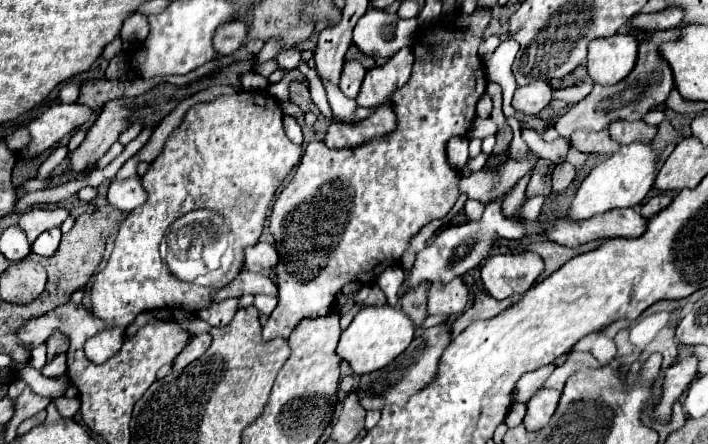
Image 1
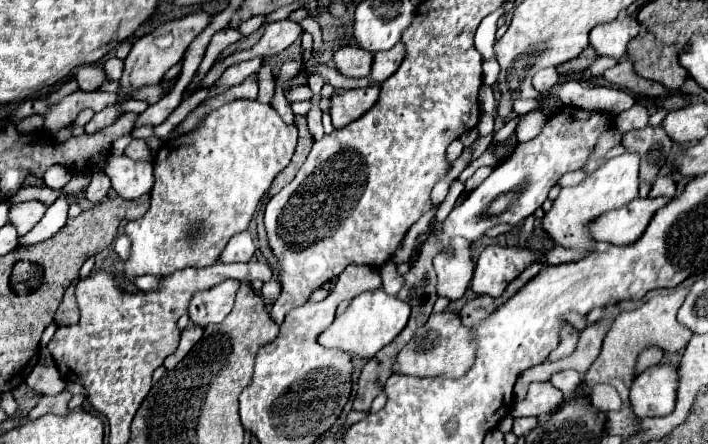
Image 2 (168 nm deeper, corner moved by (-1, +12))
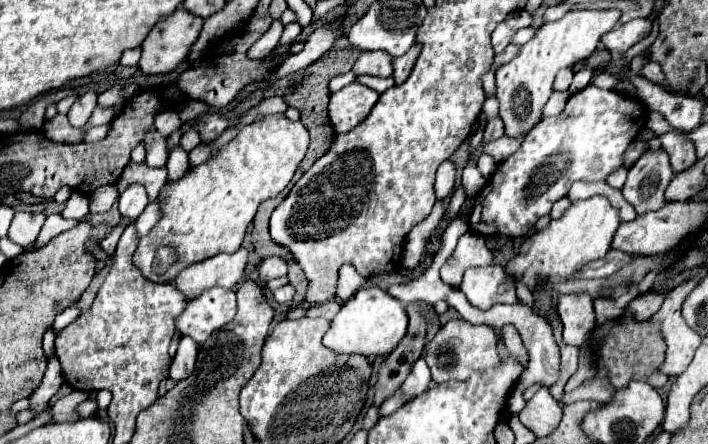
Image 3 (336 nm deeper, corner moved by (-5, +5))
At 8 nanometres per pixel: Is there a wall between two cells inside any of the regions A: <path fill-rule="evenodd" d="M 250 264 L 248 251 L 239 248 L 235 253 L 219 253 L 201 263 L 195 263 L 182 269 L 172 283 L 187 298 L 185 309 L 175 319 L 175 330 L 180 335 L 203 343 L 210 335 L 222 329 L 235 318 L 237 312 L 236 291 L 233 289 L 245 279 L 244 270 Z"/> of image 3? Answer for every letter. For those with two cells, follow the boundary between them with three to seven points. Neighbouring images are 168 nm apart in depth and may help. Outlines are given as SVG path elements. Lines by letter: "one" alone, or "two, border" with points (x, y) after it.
A: two, border (232, 289), (212, 286), (188, 301)

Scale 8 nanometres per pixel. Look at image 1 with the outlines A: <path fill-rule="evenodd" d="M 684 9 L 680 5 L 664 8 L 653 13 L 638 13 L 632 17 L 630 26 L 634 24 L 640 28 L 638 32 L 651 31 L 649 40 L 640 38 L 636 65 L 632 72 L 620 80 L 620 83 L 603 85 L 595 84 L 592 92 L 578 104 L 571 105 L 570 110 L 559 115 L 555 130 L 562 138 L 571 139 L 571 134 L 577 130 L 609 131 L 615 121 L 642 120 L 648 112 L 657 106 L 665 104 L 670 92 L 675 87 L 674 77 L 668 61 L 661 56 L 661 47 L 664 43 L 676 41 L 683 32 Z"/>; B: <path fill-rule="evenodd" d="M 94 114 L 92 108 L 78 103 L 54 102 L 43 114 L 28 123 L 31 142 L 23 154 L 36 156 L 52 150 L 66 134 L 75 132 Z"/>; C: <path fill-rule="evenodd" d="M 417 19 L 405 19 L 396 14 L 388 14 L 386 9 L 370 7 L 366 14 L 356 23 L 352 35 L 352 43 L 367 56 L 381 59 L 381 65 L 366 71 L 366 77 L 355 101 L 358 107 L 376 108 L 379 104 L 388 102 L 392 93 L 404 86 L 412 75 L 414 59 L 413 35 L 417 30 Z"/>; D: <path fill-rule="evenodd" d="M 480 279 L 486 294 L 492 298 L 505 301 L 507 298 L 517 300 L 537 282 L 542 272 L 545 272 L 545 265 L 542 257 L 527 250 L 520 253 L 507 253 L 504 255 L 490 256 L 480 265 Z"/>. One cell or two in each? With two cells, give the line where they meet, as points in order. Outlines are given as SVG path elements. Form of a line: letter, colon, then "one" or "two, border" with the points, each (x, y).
A: two, border (681, 26), (666, 29), (652, 32)
B: one
C: two, border (411, 48), (404, 46), (382, 61)
D: one

